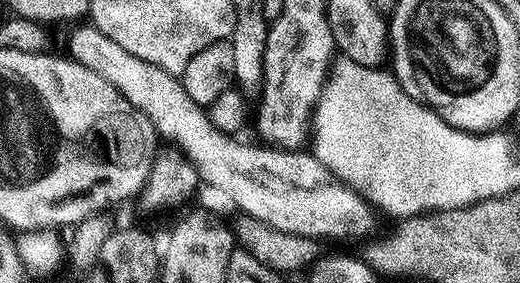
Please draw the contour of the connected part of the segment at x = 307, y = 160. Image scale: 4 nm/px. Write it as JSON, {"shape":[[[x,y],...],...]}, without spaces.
{"shape":[[[79,23],[72,29],[75,30],[71,33],[71,60],[81,63],[81,67],[89,67],[89,71],[97,71],[97,75],[101,75],[105,83],[112,85],[133,108],[141,111],[141,115],[145,115],[145,119],[149,119],[149,123],[155,128],[156,134],[162,140],[163,137],[167,140],[164,142],[180,149],[189,159],[189,163],[193,163],[200,182],[204,186],[212,185],[217,192],[224,193],[240,209],[240,214],[257,219],[269,227],[277,227],[277,231],[289,231],[289,235],[305,235],[323,241],[343,241],[346,237],[355,241],[358,237],[365,239],[376,232],[377,213],[373,206],[340,177],[334,177],[310,152],[268,147],[263,143],[246,145],[245,142],[238,141],[238,136],[217,131],[217,127],[213,127],[213,123],[207,118],[206,108],[189,99],[188,92],[176,74],[153,63],[145,63],[145,59],[137,59],[137,55],[125,51],[125,47],[113,43],[109,35],[101,35],[96,25]]]}

